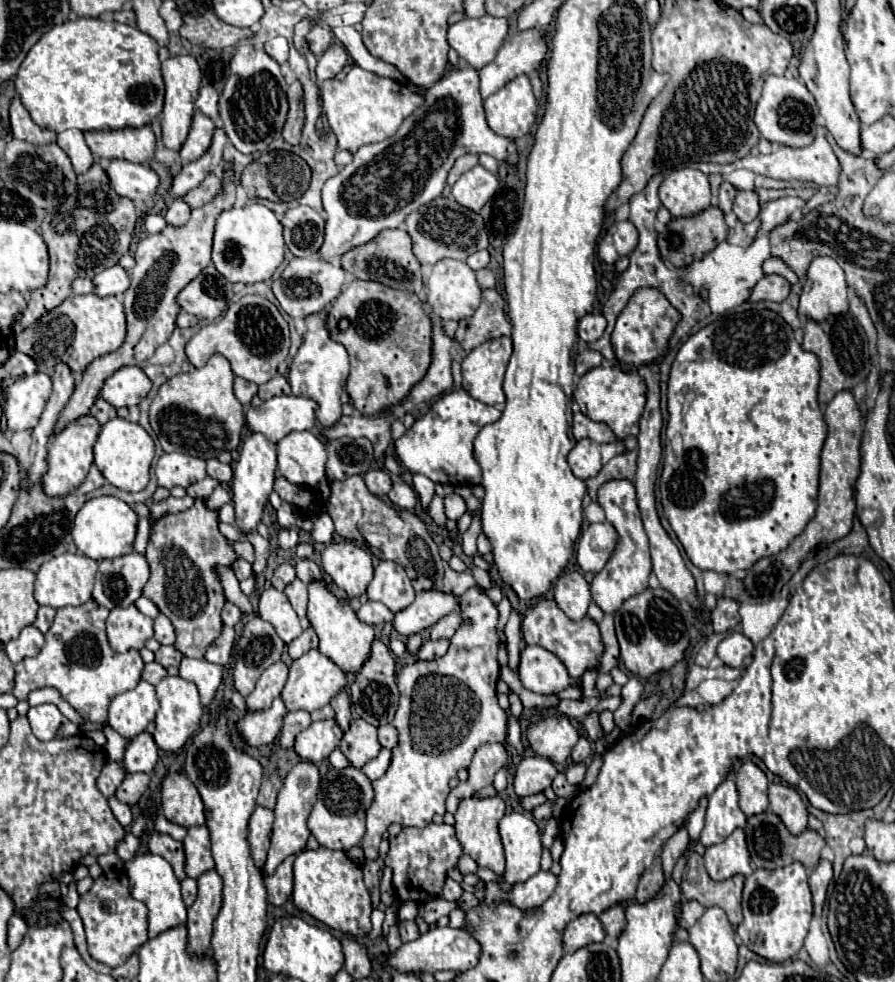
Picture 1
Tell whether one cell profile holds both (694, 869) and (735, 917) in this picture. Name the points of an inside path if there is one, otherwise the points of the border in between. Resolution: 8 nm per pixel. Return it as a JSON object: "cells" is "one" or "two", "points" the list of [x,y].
{"cells":"one","points":[[713,891]]}

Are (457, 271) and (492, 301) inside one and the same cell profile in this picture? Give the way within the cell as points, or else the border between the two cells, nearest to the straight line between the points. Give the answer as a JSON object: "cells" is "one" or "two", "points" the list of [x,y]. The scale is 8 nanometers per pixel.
{"cells":"two","points":[[458,321],[470,318],[470,316],[474,314],[474,312],[477,310],[477,307],[481,304],[481,295],[483,291]]}

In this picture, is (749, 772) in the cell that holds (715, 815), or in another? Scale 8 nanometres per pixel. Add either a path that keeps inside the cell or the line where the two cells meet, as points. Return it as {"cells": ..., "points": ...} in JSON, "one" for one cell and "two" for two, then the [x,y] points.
{"cells":"two","points":[[731,776],[734,779],[734,782],[736,783],[736,788],[739,794],[740,808],[747,817]]}

